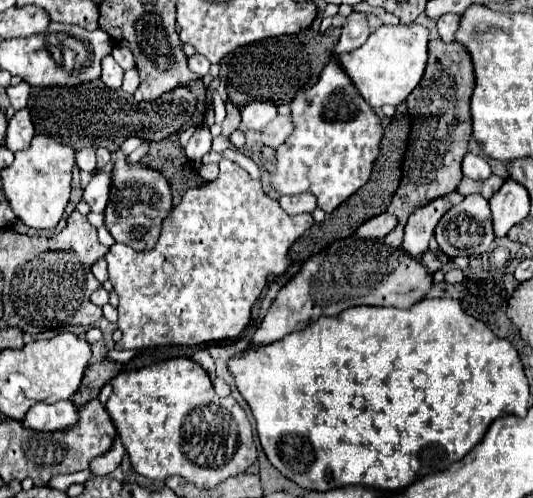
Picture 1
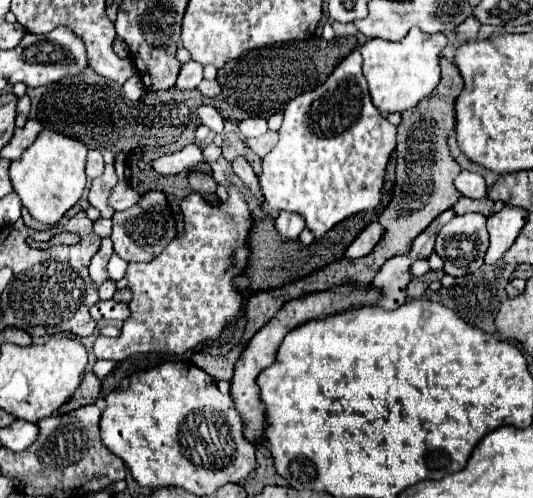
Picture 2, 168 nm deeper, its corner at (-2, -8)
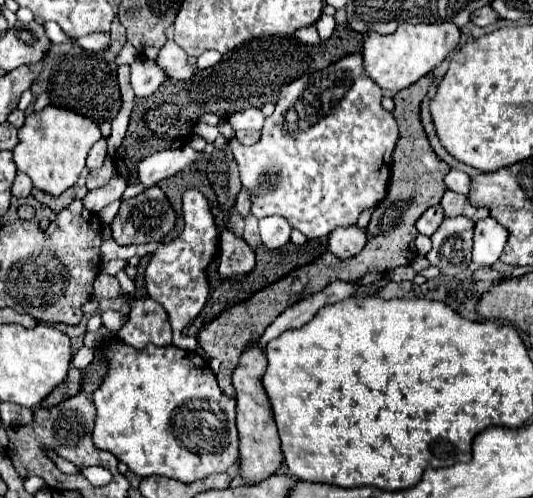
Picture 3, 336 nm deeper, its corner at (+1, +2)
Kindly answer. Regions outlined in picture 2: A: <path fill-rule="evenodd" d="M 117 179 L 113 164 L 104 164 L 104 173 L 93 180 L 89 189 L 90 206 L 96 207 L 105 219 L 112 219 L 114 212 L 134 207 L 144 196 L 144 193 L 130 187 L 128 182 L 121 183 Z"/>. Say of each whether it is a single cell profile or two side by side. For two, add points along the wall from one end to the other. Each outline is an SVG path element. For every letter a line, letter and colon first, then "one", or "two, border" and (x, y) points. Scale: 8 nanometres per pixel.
A: two, border (118, 182), (112, 188), (107, 199), (114, 211)

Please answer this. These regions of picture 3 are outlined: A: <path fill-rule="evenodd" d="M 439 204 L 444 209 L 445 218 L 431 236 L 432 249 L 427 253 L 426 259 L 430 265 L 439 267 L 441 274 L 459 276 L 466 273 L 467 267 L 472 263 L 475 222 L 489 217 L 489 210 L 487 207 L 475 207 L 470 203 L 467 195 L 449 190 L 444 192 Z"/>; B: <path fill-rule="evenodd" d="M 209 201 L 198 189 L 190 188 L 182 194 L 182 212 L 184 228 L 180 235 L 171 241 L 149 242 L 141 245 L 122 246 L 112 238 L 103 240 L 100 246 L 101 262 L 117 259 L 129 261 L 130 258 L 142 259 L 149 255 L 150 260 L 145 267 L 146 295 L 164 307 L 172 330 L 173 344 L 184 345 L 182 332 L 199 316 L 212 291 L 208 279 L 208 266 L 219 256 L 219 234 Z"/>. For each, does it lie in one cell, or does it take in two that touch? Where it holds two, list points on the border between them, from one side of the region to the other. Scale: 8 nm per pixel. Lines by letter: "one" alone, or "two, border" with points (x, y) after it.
A: two, border (445, 217), (464, 214), (475, 221)
B: one

